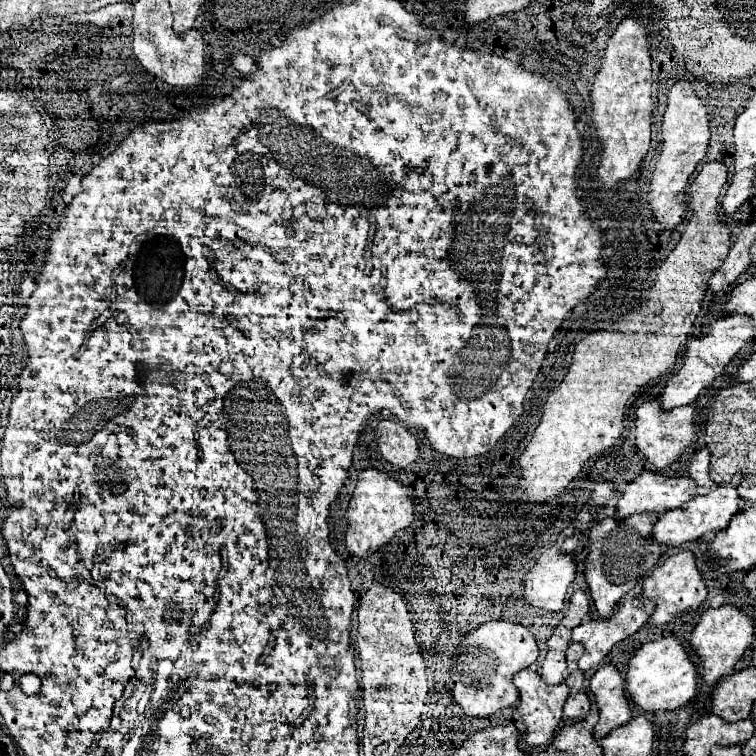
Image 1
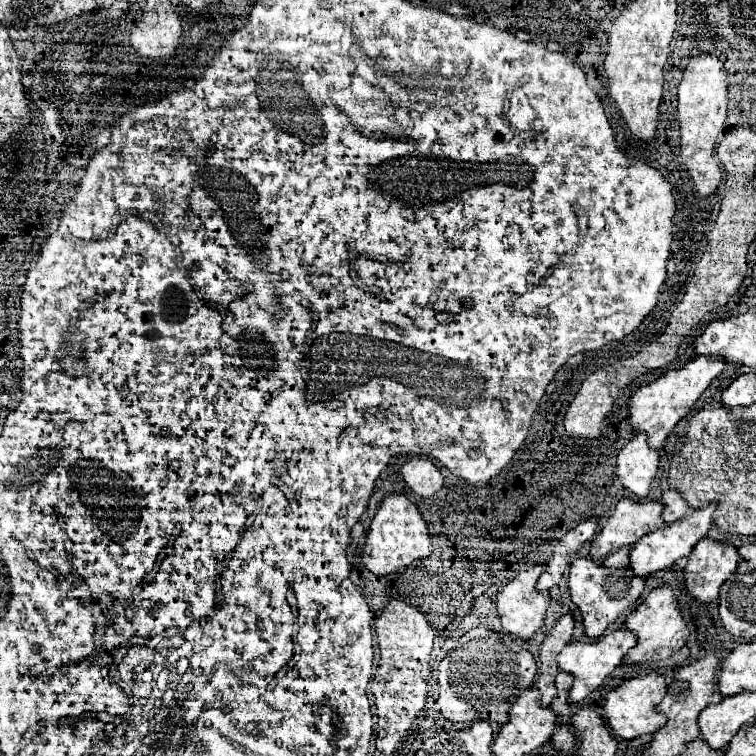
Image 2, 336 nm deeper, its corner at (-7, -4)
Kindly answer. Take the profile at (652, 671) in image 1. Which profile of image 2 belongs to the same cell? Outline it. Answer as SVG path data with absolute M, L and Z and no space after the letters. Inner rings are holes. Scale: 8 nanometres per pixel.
M650 671L634 679L626 679L620 687L610 691L610 695L606 697L604 719L612 729L612 733L622 739L634 739L646 733L656 733L666 723L666 717L656 709L664 699L664 695L666 695L666 681L656 671Z

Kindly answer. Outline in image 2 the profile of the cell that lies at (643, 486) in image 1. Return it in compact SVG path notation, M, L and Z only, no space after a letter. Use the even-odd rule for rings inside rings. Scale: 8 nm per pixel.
M624 497L618 501L614 513L592 541L590 559L600 561L620 547L634 545L646 533L652 533L662 525L666 525L662 523L662 503L634 501L630 497Z

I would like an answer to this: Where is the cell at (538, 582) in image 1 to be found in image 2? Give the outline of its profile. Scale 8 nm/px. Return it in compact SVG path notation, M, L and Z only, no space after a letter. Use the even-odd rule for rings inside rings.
M512 579L498 595L500 599L496 599L502 627L520 639L530 639L542 627L544 615L550 607L550 593L536 591L534 587L536 587L536 579L516 579L516 587L514 587L514 579Z

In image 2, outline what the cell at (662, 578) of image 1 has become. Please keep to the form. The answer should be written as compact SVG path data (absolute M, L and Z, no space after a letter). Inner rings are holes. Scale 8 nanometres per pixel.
M662 585L650 591L650 595L646 597L646 605L638 605L634 609L634 613L626 619L626 627L630 631L636 633L638 643L636 647L632 647L624 661L626 663L642 663L642 661L660 661L670 657L672 653L676 653L680 647L686 645L688 639L688 625L682 617L678 599L674 595L674 589L670 585Z

